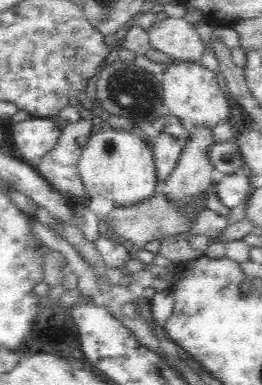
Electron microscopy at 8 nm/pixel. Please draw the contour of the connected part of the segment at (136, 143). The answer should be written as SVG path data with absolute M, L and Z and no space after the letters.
M108 125L101 129L96 127L78 158L78 174L86 187L88 198L107 198L113 202L114 208L132 206L150 198L160 186L152 146L152 143L135 133L118 131Z

